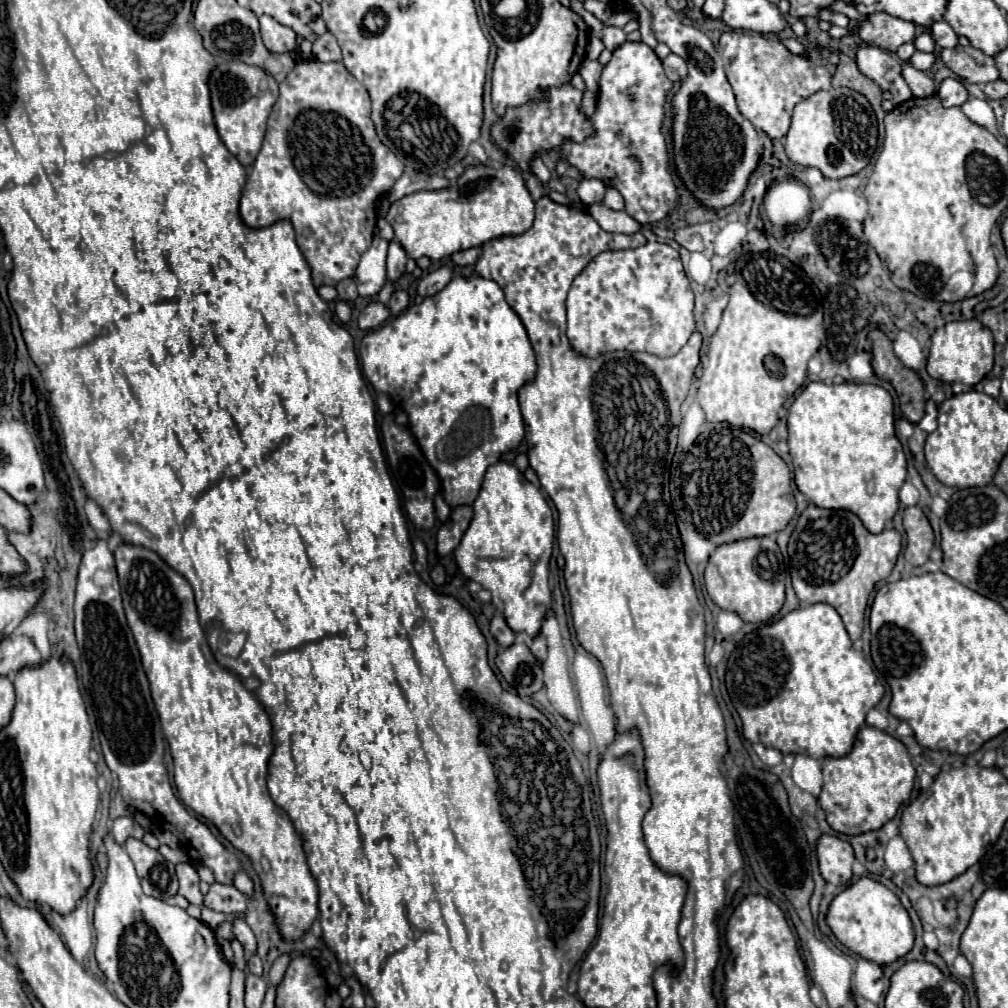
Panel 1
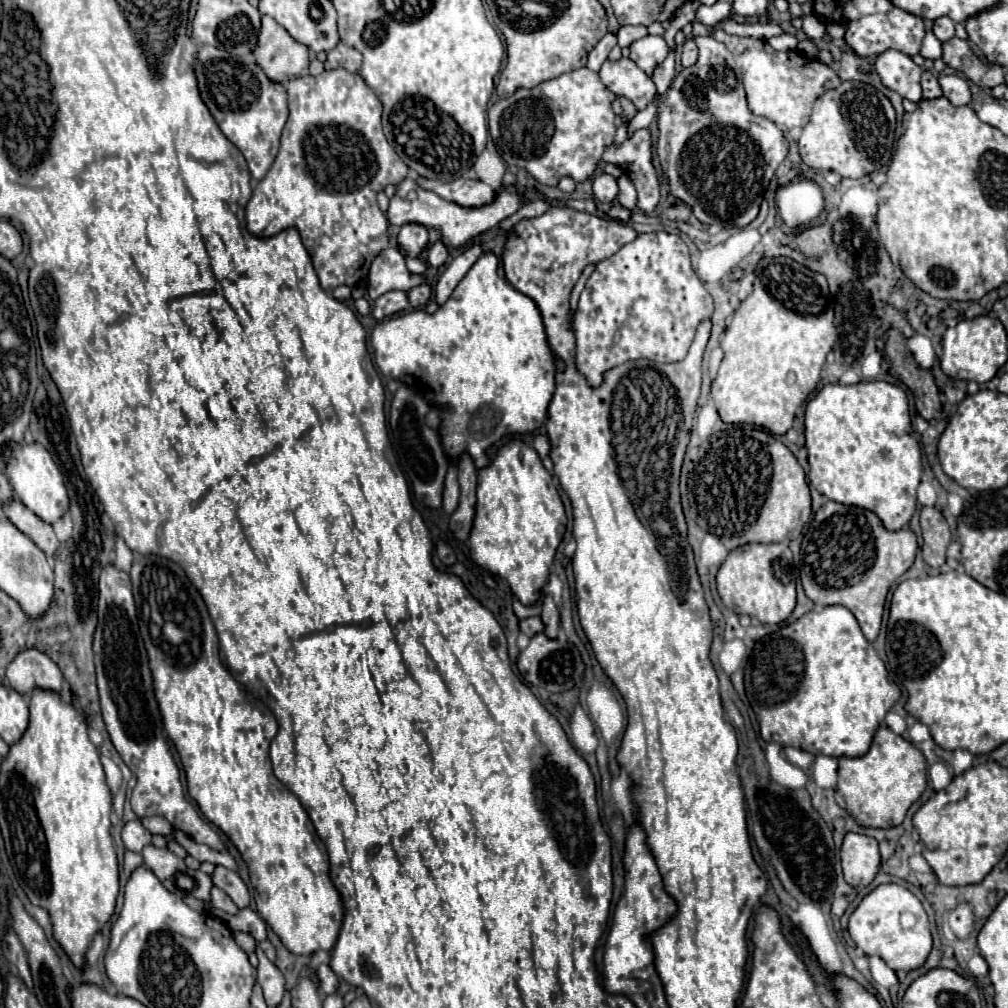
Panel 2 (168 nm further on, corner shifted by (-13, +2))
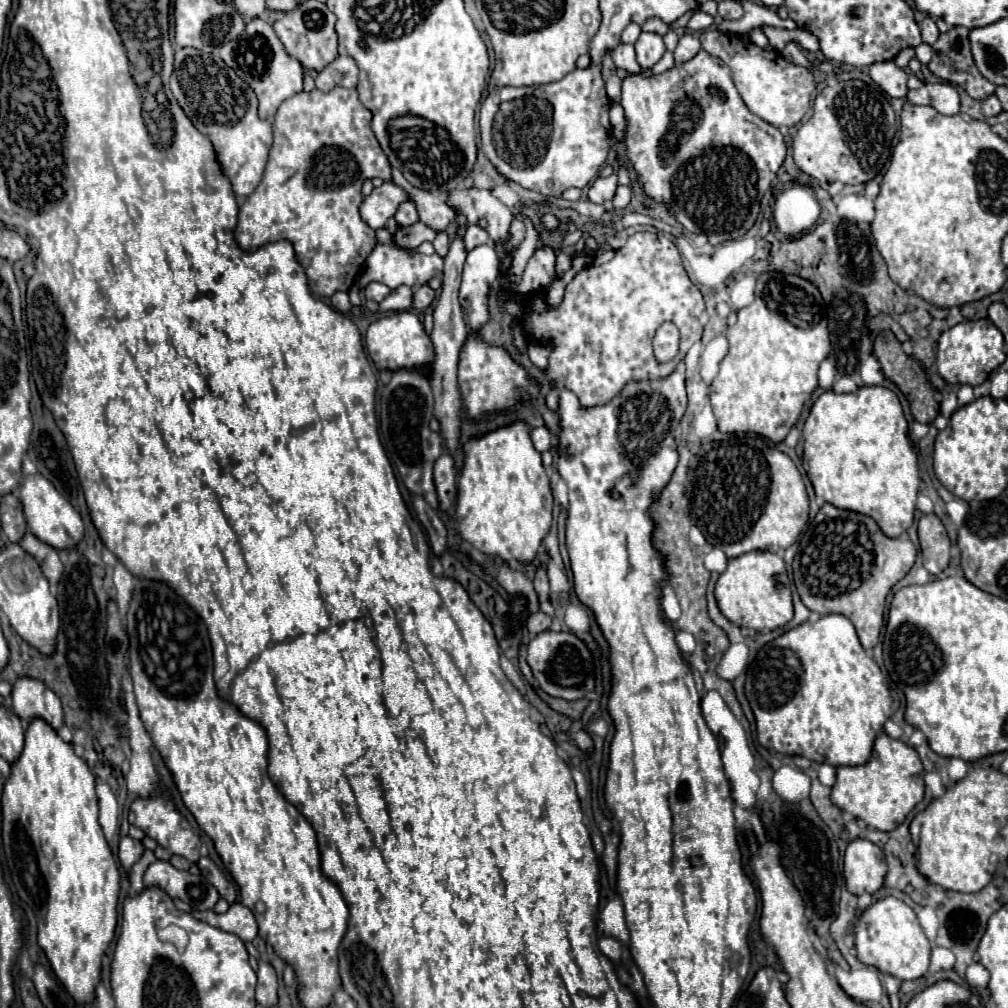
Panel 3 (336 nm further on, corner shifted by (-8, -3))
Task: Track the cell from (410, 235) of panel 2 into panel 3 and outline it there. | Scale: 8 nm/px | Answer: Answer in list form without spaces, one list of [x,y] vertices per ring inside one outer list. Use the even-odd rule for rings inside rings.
[[[404,202],[400,206],[400,210],[396,212],[396,222],[400,228],[410,228],[412,224],[418,222],[418,214],[416,214],[416,204],[414,202]]]

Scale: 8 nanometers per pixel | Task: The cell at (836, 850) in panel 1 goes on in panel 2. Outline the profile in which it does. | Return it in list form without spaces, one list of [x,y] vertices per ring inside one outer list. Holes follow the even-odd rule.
[[[847,833],[841,847],[841,863],[845,881],[849,885],[867,887],[881,867],[881,853],[877,841],[867,835]]]

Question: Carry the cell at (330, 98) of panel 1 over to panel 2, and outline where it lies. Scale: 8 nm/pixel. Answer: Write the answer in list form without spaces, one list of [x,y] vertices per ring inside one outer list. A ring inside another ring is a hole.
[[[331,69],[331,71],[323,71],[321,75],[313,77],[313,75],[307,75],[307,77],[299,77],[299,79],[293,79],[293,81],[287,81],[285,83],[285,89],[287,89],[287,107],[289,107],[289,119],[283,127],[283,135],[281,135],[281,147],[279,147],[279,153],[275,157],[275,163],[271,165],[271,169],[267,171],[267,175],[255,185],[253,189],[253,197],[249,199],[247,207],[245,207],[245,217],[247,217],[247,229],[249,233],[253,233],[255,237],[271,237],[271,235],[277,235],[279,231],[283,229],[289,229],[289,227],[295,227],[301,235],[301,241],[303,245],[307,247],[309,255],[311,255],[311,261],[313,261],[313,267],[317,271],[317,277],[319,277],[319,283],[323,287],[323,291],[331,293],[335,287],[339,285],[349,285],[349,287],[355,287],[359,281],[363,281],[369,273],[369,265],[371,261],[377,257],[377,253],[381,253],[383,249],[387,249],[391,245],[391,239],[389,239],[389,233],[387,233],[387,219],[385,215],[381,213],[379,205],[377,205],[377,193],[381,189],[385,189],[385,185],[389,183],[399,183],[407,177],[409,169],[407,165],[397,157],[397,153],[389,147],[385,135],[383,135],[383,129],[381,129],[381,101],[377,99],[377,95],[365,85],[365,81],[359,77],[359,75],[353,75],[345,69]]]

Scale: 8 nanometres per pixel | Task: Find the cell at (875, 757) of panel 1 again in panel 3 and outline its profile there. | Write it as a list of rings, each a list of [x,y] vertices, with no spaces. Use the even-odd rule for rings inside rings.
[[[880,732],[874,742],[872,756],[862,766],[838,766],[836,784],[832,786],[832,802],[850,812],[866,826],[890,832],[904,822],[908,812],[924,798],[924,768],[916,750],[902,740],[894,740]]]

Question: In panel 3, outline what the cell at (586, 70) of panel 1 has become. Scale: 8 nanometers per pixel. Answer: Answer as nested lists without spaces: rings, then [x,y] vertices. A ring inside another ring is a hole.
[[[700,50],[692,60],[680,64],[680,66],[674,66],[672,70],[666,70],[664,74],[660,76],[652,76],[652,78],[642,78],[638,74],[628,74],[624,80],[622,80],[622,100],[620,100],[624,112],[626,112],[626,120],[628,120],[628,132],[626,132],[626,154],[628,158],[634,162],[634,168],[636,172],[640,174],[642,178],[642,184],[644,184],[644,192],[656,200],[656,202],[662,202],[674,216],[676,220],[688,230],[688,232],[694,232],[694,234],[706,234],[708,236],[708,242],[710,244],[722,244],[724,240],[734,240],[734,238],[740,238],[744,236],[752,224],[756,222],[758,218],[758,212],[760,212],[760,200],[762,196],[766,194],[766,190],[770,188],[772,180],[776,178],[776,172],[780,170],[784,158],[786,158],[786,144],[784,144],[784,138],[780,134],[780,130],[764,120],[760,120],[758,116],[754,116],[746,104],[742,102],[742,98],[738,96],[736,92],[736,86],[730,78],[730,68],[716,56],[708,54],[706,50]]]

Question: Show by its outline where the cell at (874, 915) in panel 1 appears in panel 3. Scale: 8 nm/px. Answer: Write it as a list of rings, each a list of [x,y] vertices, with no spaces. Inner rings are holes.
[[[886,896],[874,902],[858,920],[854,930],[854,946],[858,960],[866,966],[874,966],[880,972],[892,974],[900,980],[918,980],[924,976],[930,964],[930,942],[916,918],[916,912],[902,900]]]

